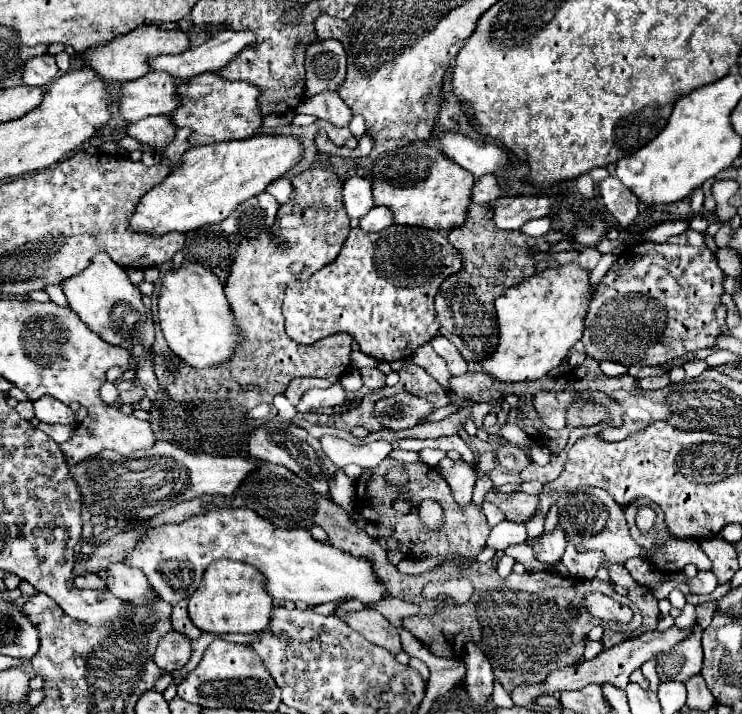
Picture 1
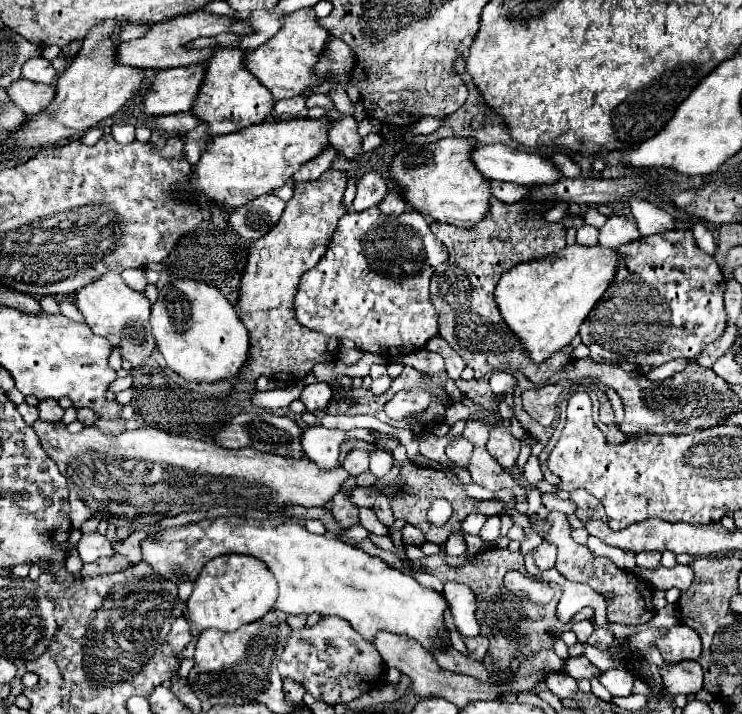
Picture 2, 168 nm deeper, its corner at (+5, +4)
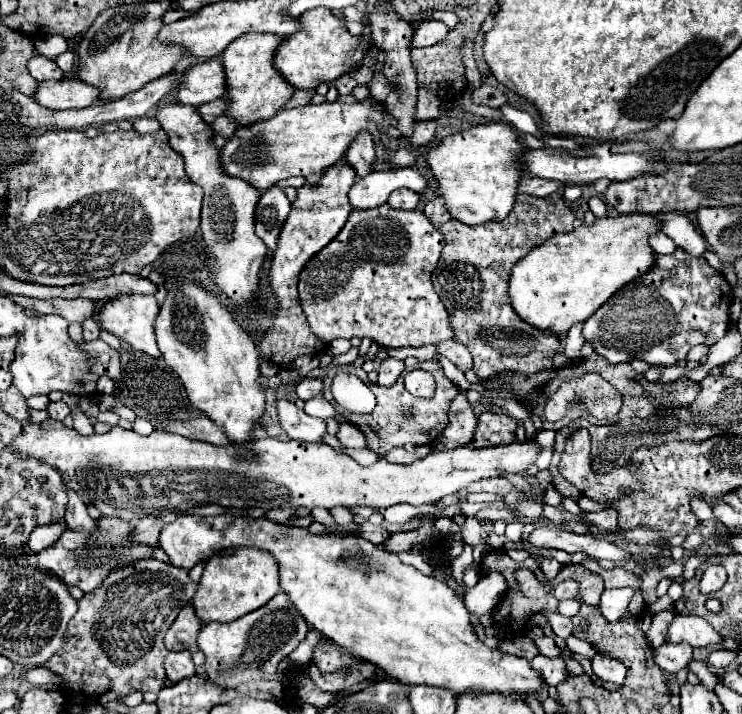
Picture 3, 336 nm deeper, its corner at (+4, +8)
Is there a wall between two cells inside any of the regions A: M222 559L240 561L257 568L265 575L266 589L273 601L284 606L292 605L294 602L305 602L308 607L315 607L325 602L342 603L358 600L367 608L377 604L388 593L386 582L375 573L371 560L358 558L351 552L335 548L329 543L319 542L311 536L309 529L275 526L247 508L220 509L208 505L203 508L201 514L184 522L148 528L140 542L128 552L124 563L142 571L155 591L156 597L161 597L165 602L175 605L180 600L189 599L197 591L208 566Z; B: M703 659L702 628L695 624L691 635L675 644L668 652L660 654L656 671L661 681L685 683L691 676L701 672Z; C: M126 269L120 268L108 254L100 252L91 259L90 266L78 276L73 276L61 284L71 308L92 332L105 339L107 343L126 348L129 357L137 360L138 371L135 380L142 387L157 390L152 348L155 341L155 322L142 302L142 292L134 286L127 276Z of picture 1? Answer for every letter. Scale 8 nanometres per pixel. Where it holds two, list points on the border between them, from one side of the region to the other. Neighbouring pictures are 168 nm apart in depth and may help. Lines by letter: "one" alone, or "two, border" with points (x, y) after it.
A: one
B: one
C: one

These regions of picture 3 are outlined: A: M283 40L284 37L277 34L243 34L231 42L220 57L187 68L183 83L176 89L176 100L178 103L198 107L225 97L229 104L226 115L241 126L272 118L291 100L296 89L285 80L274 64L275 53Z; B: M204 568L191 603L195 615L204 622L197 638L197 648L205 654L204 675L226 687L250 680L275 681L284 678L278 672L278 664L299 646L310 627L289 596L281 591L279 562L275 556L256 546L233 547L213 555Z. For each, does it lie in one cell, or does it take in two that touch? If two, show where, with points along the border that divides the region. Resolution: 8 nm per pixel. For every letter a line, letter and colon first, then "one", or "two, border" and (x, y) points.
A: two, border (220, 57), (226, 83), (224, 96)
B: two, border (280, 591), (260, 607), (237, 619), (204, 623)

